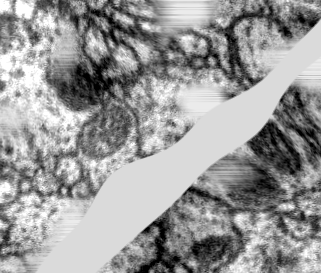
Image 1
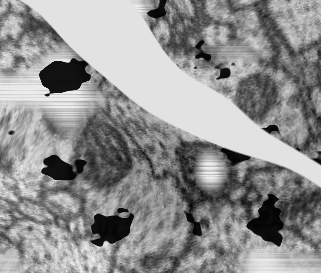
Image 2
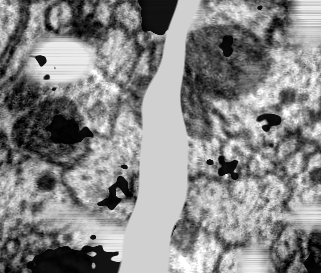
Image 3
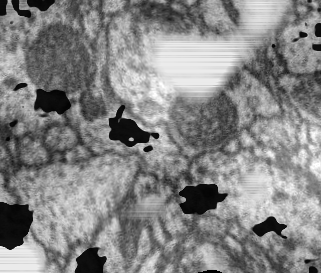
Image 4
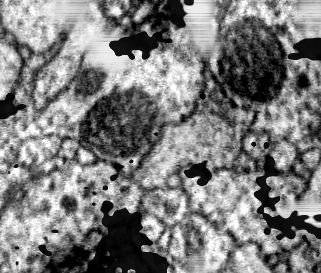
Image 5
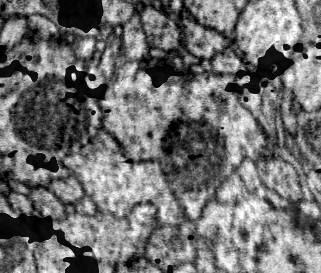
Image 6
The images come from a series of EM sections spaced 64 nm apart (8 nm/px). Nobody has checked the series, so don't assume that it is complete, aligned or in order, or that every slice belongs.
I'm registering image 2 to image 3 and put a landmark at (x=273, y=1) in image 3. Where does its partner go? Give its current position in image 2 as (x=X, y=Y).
(x=17, y=39)

